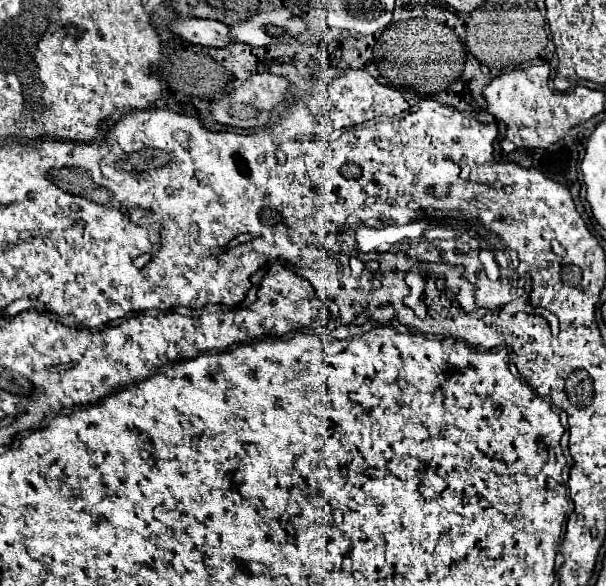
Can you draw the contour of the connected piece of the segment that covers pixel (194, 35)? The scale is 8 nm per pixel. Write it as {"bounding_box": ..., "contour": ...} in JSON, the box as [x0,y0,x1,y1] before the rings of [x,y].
{"bounding_box":[172,19,230,47],"contour":[[[178,19],[172,23],[172,31],[194,45],[204,47],[230,45],[230,27],[214,19]]]}

